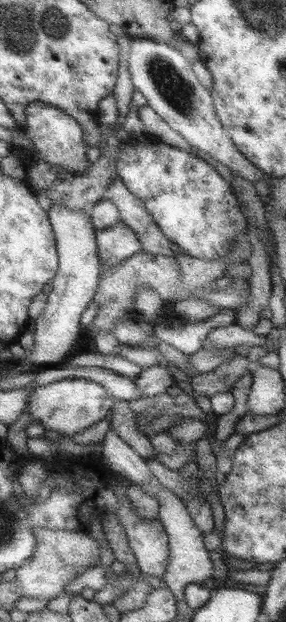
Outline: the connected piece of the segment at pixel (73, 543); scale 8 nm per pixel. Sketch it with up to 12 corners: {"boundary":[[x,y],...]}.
{"boundary":[[33,527],[21,598],[50,602],[100,565],[90,533]]}

